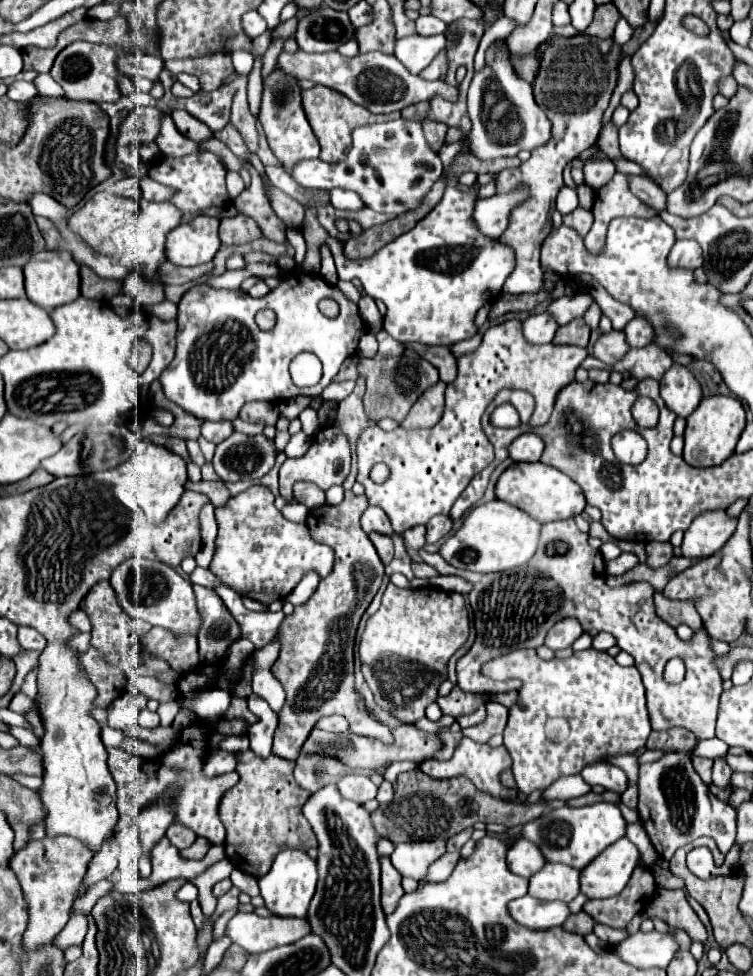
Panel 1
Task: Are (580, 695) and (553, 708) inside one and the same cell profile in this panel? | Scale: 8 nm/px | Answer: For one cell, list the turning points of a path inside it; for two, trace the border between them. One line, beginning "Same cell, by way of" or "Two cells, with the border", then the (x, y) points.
Same cell, by way of (578, 698)

